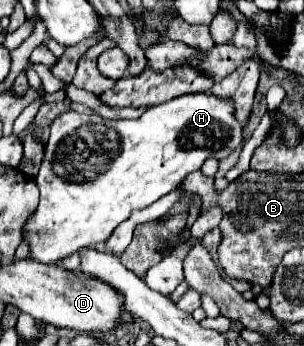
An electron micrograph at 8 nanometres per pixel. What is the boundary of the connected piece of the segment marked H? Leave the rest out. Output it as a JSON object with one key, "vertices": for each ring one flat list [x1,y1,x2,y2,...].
{"vertices":[[185,94,185,96,179,96,179,98,173,98,165,104,157,104,153,108,149,108,141,118,137,120,107,120,99,114,77,114,77,112,63,112,61,116,57,116,57,120,53,120,53,126,51,126,51,142,47,142,47,150,45,150,45,158,41,162,41,170,39,170,39,176,37,176,37,186,41,190,41,202,37,206,37,210,31,214,31,218,23,224,23,238,25,242,29,244,29,258,31,260,39,260,39,262,45,262,45,264,59,264,61,260,65,260,67,256,71,256,73,252,81,250,81,248,87,248,87,246,93,246,97,242,105,242,113,230,125,222,129,218,129,214,133,210,139,210,139,208,147,208,149,204,157,202,159,198,163,198,165,194,169,194,171,190,175,190,183,178,189,174,189,172,195,172,201,168,201,164,207,160,207,158,225,158,227,154,231,154,239,142,243,140,241,138,243,134,243,128,237,124,235,116,233,116,233,104,231,100,221,100,213,94]]}

